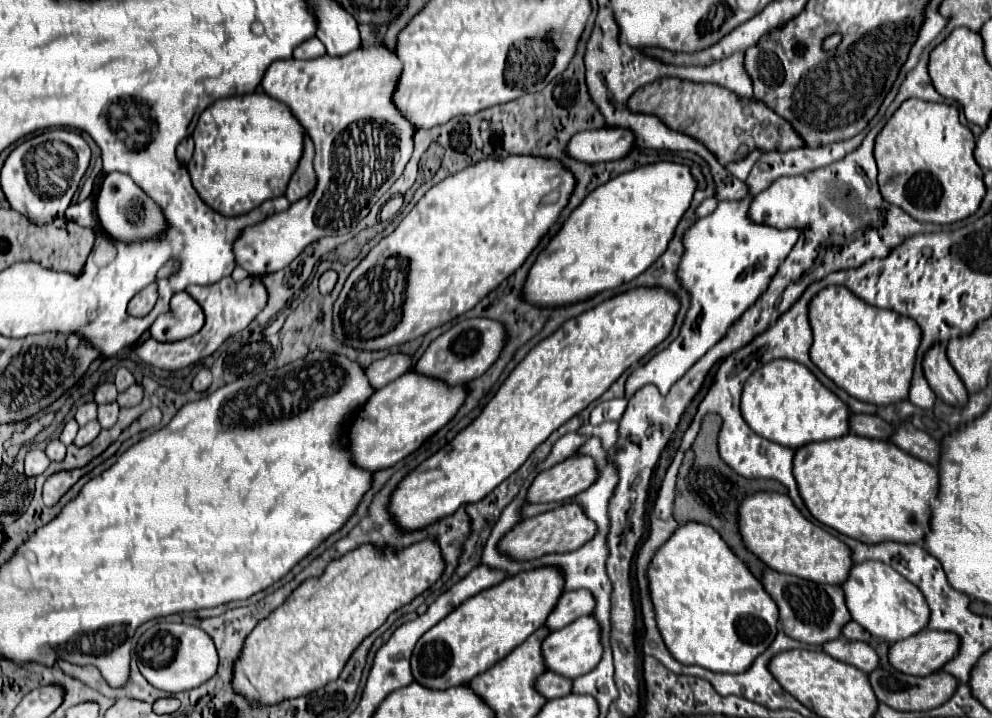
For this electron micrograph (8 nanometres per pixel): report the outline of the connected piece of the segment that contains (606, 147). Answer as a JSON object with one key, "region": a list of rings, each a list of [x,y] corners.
{"region":[[[601,128],[601,130],[587,130],[575,134],[565,154],[585,164],[599,164],[609,160],[619,160],[633,150],[633,134],[621,128]]]}

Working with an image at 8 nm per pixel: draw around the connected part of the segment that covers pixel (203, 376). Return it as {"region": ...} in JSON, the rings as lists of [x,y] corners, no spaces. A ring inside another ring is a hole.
{"region":[[[203,368],[203,370],[195,376],[195,380],[193,380],[193,390],[195,390],[195,392],[203,392],[203,390],[209,388],[209,384],[211,384],[211,370],[209,370],[209,368]]]}

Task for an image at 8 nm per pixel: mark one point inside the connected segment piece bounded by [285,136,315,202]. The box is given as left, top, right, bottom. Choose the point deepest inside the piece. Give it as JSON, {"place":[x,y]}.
{"place":[303,178]}

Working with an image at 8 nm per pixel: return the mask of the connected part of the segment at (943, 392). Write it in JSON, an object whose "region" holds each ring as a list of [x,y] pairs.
{"region":[[[933,344],[925,352],[923,374],[939,400],[947,404],[965,404],[967,390],[957,372],[953,370],[953,366],[949,364],[943,344]]]}

